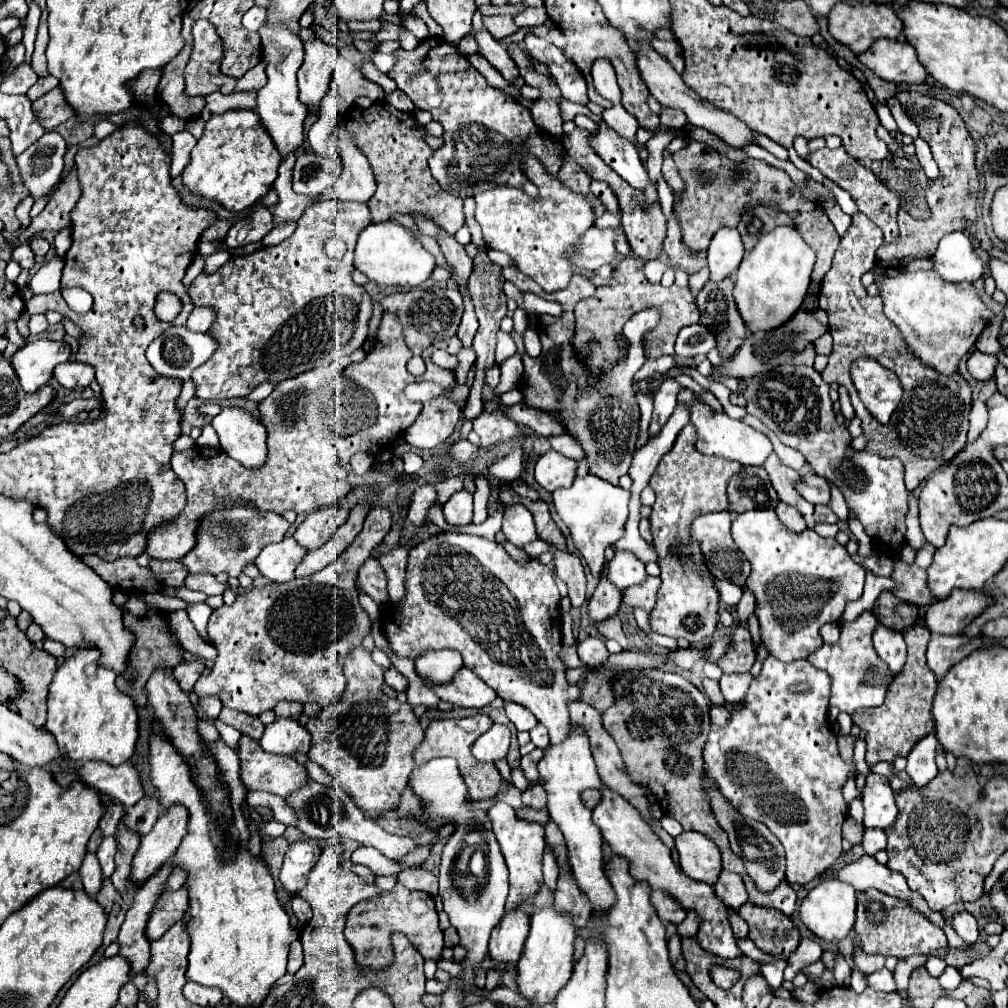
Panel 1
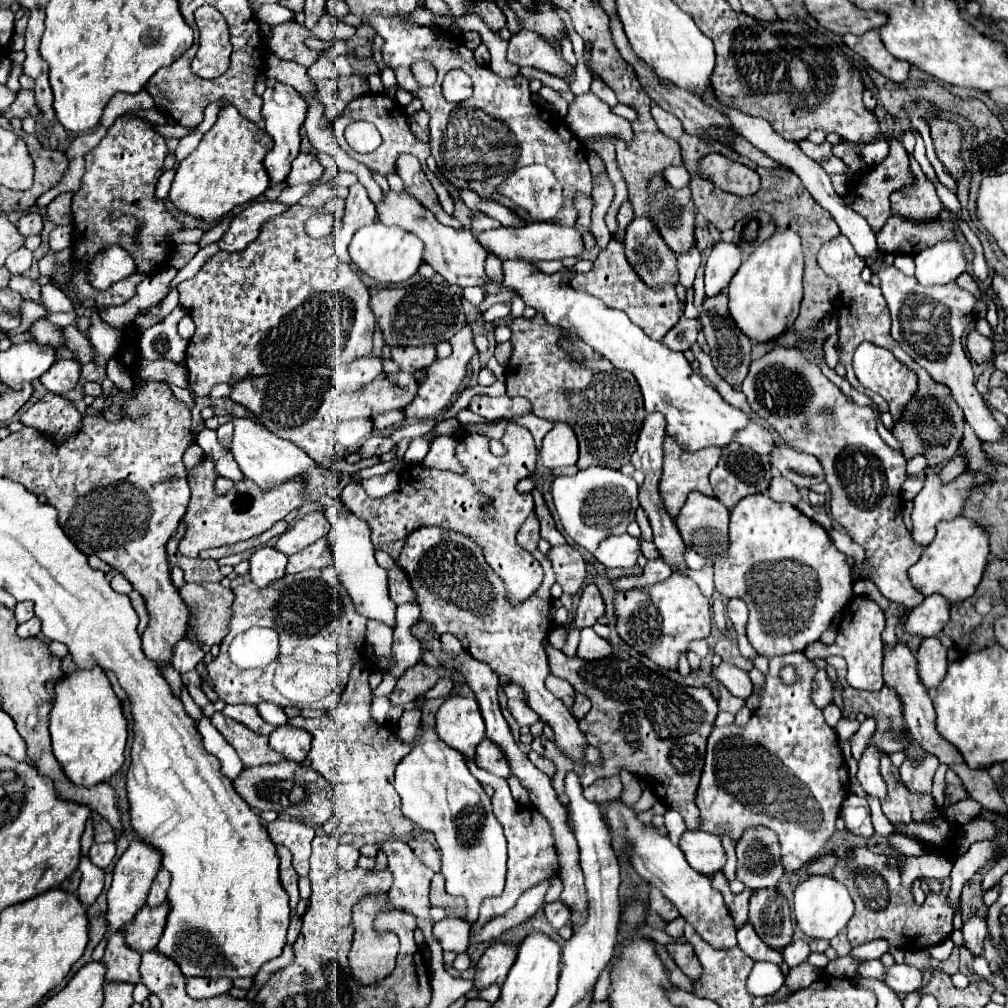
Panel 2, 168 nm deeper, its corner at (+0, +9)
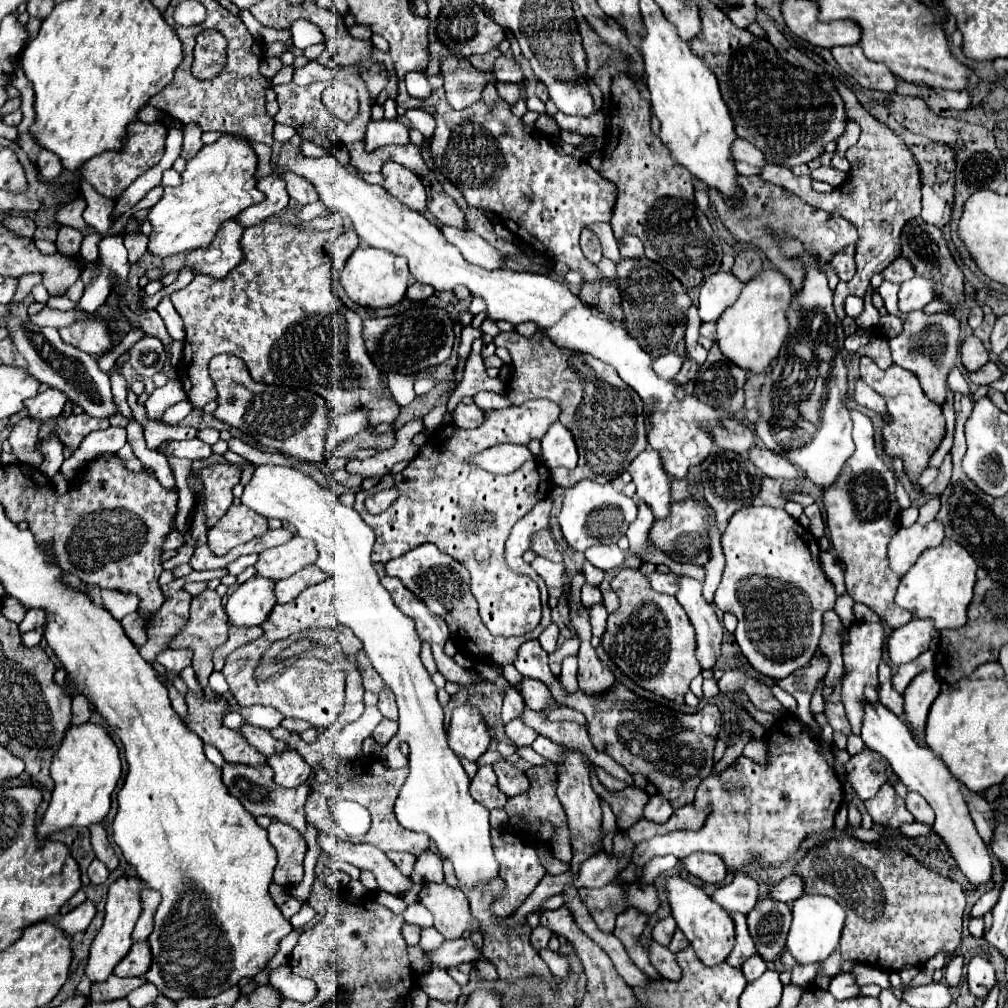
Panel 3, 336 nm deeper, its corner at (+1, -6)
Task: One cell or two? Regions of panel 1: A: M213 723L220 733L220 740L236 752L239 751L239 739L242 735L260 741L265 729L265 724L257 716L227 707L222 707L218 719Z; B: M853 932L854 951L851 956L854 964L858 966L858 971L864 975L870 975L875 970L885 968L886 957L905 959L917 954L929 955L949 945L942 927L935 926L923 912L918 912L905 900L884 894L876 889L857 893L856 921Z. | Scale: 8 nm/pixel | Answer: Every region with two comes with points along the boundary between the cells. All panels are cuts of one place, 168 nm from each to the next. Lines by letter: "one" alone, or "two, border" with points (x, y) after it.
A: two, border (217, 719), (232, 725), (243, 734)
B: two, border (854, 933), (857, 943), (864, 951), (880, 954), (885, 957)

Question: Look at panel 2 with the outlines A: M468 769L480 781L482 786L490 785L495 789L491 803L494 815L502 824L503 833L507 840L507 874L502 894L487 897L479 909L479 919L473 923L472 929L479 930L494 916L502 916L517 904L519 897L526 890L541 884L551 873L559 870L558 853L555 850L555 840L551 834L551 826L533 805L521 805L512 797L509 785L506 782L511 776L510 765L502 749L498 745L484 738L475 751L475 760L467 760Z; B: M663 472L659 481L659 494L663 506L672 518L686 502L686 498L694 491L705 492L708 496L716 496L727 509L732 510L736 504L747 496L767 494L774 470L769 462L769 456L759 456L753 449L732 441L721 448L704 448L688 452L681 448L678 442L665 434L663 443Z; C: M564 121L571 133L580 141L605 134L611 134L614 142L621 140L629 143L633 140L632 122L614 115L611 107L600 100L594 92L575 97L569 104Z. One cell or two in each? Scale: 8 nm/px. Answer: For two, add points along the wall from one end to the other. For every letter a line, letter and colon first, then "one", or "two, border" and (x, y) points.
A: two, border (475, 760), (474, 762), (481, 769), (501, 776), (505, 780)
B: two, border (722, 449), (717, 463), (708, 476), (708, 482), (714, 495)
C: one

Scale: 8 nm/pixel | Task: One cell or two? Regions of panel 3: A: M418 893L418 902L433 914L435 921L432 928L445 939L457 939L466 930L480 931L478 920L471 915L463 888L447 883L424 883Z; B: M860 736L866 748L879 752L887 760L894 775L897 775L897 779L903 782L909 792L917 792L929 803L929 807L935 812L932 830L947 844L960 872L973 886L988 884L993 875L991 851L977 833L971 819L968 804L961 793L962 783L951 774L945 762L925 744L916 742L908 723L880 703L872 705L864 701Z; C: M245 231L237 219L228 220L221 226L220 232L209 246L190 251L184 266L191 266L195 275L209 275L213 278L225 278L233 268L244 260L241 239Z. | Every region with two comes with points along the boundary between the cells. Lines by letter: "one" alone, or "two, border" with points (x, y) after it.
A: one
B: one
C: one

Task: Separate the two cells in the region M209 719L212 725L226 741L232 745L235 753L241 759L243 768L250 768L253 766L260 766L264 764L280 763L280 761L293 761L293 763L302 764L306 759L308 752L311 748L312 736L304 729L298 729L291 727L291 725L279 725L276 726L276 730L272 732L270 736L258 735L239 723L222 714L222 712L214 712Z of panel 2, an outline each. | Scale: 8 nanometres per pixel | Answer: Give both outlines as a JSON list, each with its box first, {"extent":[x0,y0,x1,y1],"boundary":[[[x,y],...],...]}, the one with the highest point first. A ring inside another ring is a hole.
[{"extent":[209,712,285,768],"boundary":[[[222,712],[213,714],[209,718],[212,725],[232,745],[243,763],[243,768],[280,763],[285,760],[283,755],[270,748],[267,736],[254,733],[239,721],[226,717]]]},{"extent":[268,724,312,764],"boundary":[[[285,724],[276,726],[268,740],[270,748],[283,755],[285,760],[302,764],[310,751],[312,736],[304,729]]]}]

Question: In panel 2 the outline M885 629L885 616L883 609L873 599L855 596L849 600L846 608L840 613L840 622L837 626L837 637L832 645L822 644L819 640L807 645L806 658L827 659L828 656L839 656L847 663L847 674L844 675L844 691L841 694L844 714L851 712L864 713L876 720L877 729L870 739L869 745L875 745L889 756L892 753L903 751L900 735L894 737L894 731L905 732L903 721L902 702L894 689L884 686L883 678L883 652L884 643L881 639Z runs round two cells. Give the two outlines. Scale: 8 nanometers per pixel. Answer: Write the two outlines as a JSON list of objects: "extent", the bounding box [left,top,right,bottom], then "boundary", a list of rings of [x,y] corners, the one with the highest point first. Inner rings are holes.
[{"extent":[806,596,885,692],"boundary":[[[855,596],[849,600],[846,608],[840,613],[840,622],[837,626],[837,637],[832,645],[822,644],[819,640],[807,645],[806,658],[827,659],[828,656],[839,656],[847,663],[847,674],[844,683],[856,690],[877,692],[884,686],[883,678],[883,652],[884,643],[881,639],[885,629],[885,616],[883,609],[873,599]]]},{"extent":[841,684,905,756],"boundary":[[[844,684],[841,694],[844,714],[851,712],[864,713],[876,720],[877,729],[870,739],[869,745],[875,745],[889,756],[892,753],[903,751],[900,735],[894,737],[894,731],[905,732],[903,721],[902,702],[894,689],[883,686],[880,691],[867,692],[856,690]]]}]

